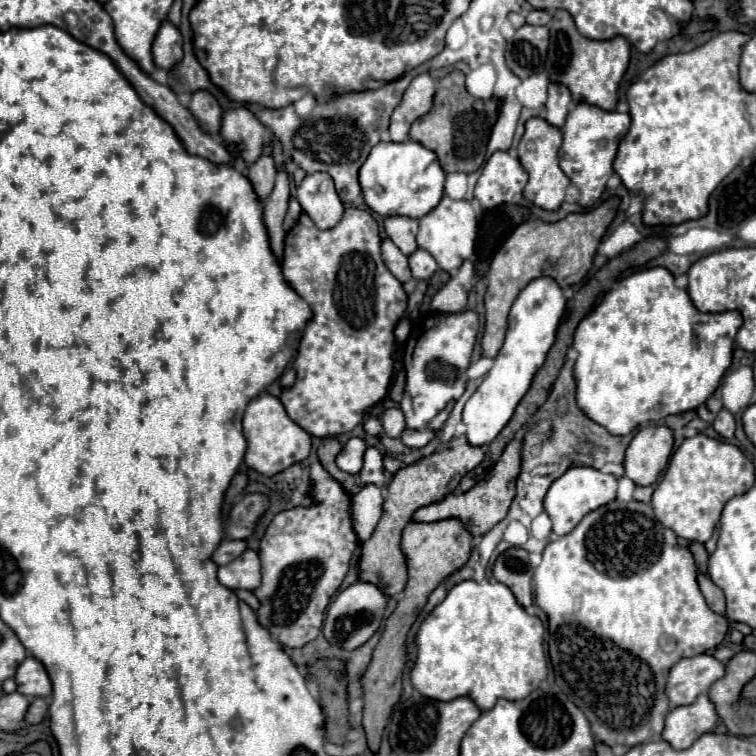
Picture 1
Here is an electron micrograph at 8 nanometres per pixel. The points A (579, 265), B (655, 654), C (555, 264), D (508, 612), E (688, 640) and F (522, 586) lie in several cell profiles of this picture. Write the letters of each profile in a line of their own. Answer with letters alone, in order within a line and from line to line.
A C
B E
D
F

